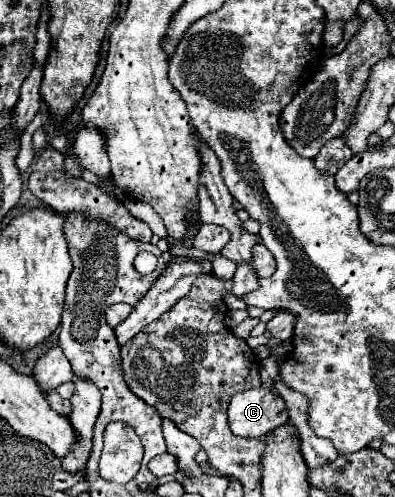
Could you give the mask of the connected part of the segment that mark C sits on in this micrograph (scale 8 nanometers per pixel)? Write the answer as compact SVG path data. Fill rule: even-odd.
M271 390L237 392L229 402L229 428L241 438L259 438L289 418L281 396Z

